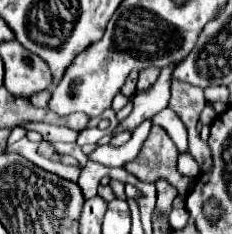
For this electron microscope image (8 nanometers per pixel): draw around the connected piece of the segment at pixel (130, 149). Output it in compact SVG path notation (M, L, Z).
M144 120L134 132L132 132L132 140L122 144L122 146L98 146L92 154L88 154L88 160L104 164L104 166L124 166L126 162L134 160L142 148L142 142L146 140L148 132L152 128L150 120Z

